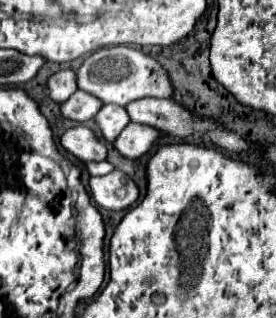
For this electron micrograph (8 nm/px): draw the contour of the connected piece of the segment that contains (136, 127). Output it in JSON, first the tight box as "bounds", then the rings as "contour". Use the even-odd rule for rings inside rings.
{"bounds":[114,124,162,160],"contour":[[[130,124],[124,128],[124,132],[118,136],[118,140],[114,142],[114,146],[118,148],[118,152],[126,158],[138,160],[140,156],[144,156],[154,142],[162,136],[160,130],[152,128],[152,126],[144,126],[144,124]]]}

